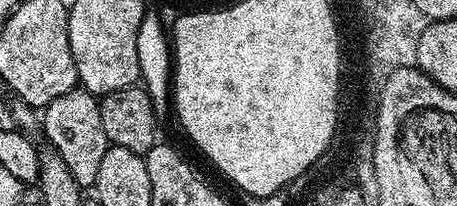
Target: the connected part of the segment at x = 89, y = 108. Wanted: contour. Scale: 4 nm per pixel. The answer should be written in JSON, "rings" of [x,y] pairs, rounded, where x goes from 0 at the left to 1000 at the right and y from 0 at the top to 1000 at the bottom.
{"rings":[[[179,422],[155,432],[142,461],[116,481],[90,549],[92,660],[103,660],[101,699],[120,723],[142,772],[151,850],[168,869],[175,908],[206,903],[212,825],[221,816],[221,767],[230,757],[236,675],[230,612],[221,597],[217,471]]]}

